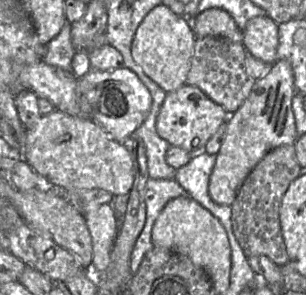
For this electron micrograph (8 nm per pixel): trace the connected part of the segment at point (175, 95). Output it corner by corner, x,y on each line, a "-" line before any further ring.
184,84
178,89
167,92
157,116
158,135
170,145
180,147
191,154
205,152
208,140
218,128
227,122
229,114
225,109
210,99
198,87

